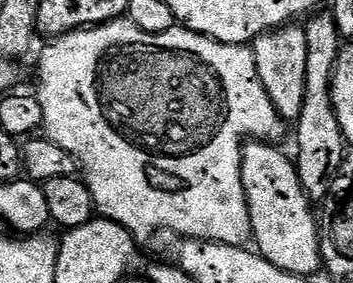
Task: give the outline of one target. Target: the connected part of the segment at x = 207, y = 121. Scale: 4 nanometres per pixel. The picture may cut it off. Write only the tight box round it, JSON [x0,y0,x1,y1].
[37,18,285,246]

